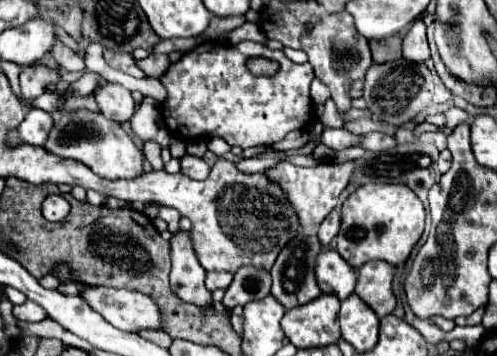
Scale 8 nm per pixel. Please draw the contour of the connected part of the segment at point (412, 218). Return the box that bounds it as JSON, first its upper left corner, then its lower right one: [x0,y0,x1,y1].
[336,184,424,270]

